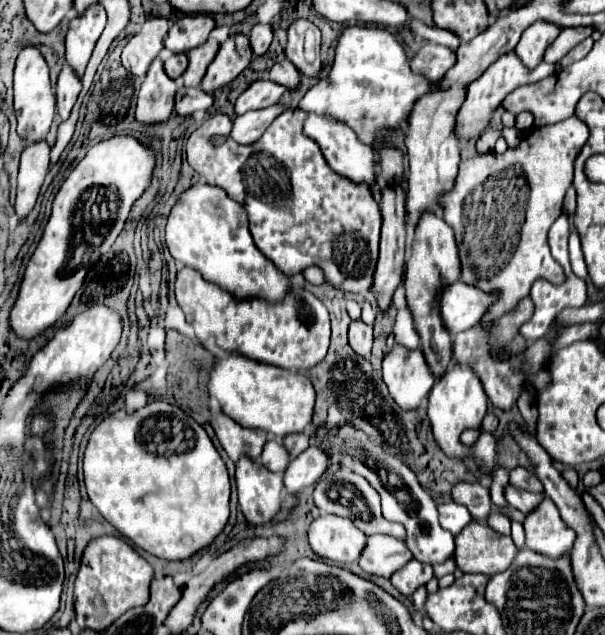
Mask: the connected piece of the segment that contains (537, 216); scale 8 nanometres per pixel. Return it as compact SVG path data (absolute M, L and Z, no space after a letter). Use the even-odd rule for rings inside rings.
M569 117L555 125L545 125L531 129L517 149L507 149L503 155L481 153L473 159L465 159L459 165L459 175L455 189L443 195L443 219L455 231L459 257L461 257L461 281L477 285L479 289L499 289L501 299L483 317L483 323L497 319L505 311L513 309L519 299L529 295L529 287L537 279L547 279L551 283L563 283L565 273L561 265L551 257L547 245L547 231L553 221L563 213L563 197L573 181L573 161L575 151L587 141L589 129L577 117Z

